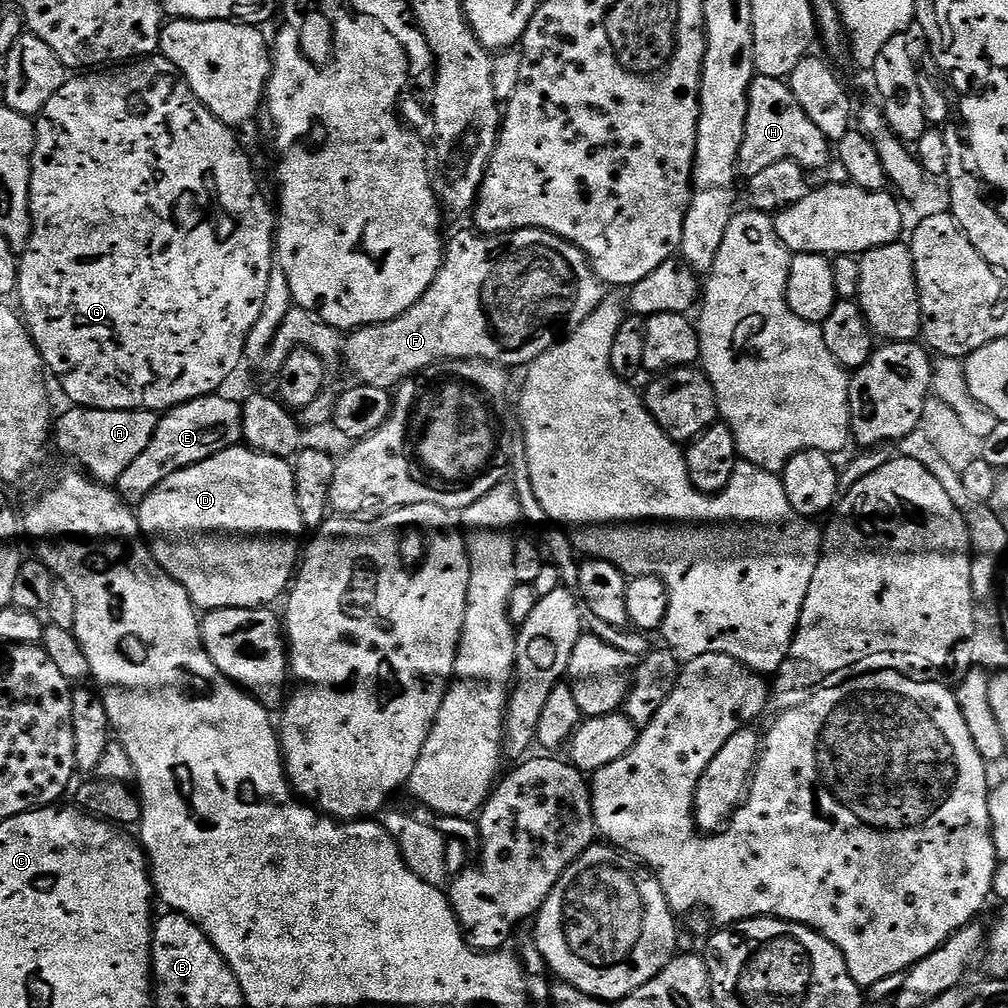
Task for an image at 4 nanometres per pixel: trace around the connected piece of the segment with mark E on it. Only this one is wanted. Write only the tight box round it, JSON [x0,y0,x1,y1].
[115,394,244,502]

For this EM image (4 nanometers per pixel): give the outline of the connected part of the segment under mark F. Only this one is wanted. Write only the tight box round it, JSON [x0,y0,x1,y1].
[342,228,605,390]

